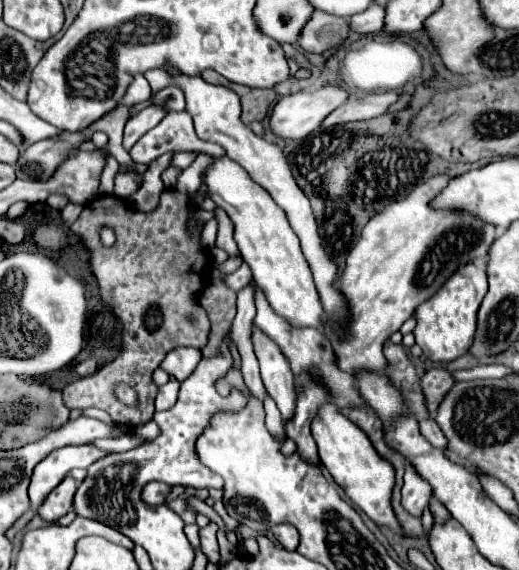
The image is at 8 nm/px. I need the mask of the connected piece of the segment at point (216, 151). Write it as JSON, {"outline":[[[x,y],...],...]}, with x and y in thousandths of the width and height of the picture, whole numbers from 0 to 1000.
{"outline":[[[362,196],[320,200],[304,221],[297,221],[258,253],[250,274],[258,284],[289,288],[297,277],[320,267],[393,267],[405,274],[432,274],[420,253],[393,249],[378,239]]]}

